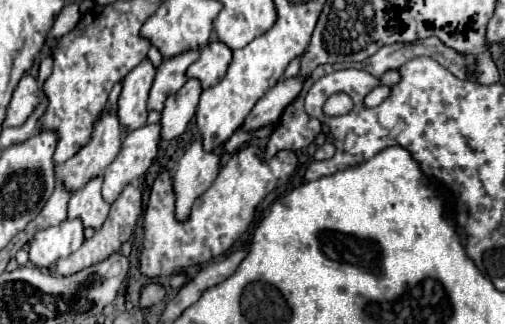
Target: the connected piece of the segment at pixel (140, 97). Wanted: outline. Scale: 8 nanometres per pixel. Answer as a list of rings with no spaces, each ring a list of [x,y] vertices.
[[[149,58],[141,60],[125,78],[119,96],[119,122],[129,130],[141,128],[147,122],[147,98],[155,78],[155,66]]]

